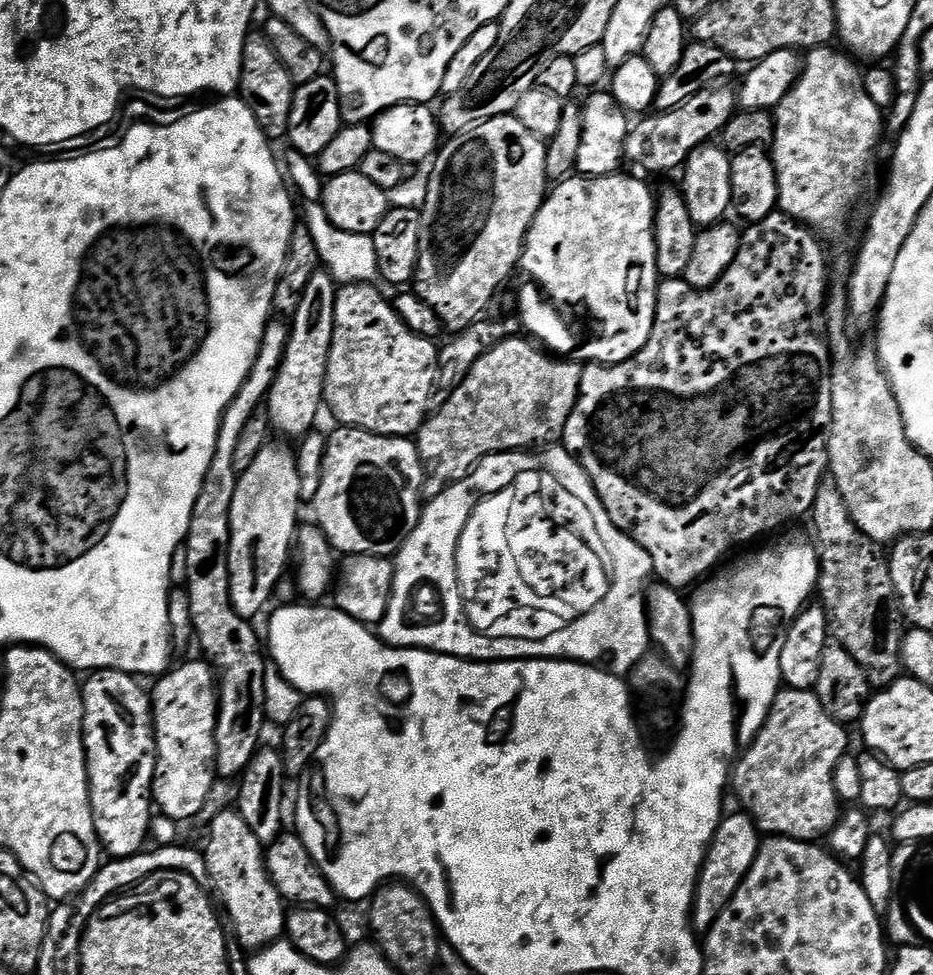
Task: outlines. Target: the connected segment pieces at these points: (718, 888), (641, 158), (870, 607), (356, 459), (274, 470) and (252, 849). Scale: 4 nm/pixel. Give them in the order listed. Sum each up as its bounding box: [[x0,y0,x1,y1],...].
[[692,810,762,934],[624,86,738,172],[810,482,905,690],[314,426,426,557],[228,442,302,618],[202,810,286,950]]

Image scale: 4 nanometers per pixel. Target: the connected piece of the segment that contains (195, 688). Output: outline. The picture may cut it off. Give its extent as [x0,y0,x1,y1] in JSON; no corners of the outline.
[151,659,218,821]

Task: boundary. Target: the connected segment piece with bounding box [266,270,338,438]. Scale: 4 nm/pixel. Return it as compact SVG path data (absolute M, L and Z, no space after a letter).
M323 270L313 272L298 310L290 318L288 341L278 374L268 391L266 407L273 429L284 436L303 438L317 427L316 415L324 404L324 383L330 362L330 346L334 338L334 306L338 285L332 275Z

